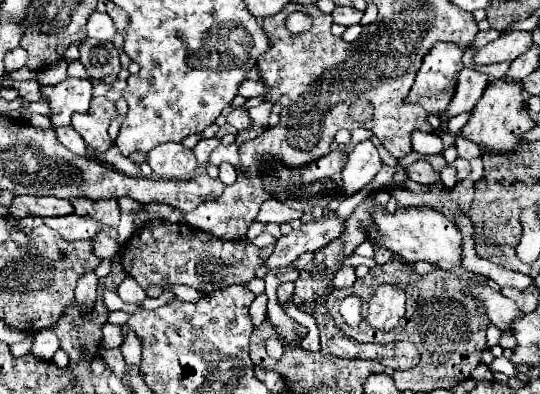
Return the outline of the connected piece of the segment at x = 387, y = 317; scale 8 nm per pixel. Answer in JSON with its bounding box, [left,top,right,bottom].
[365,285,405,331]

